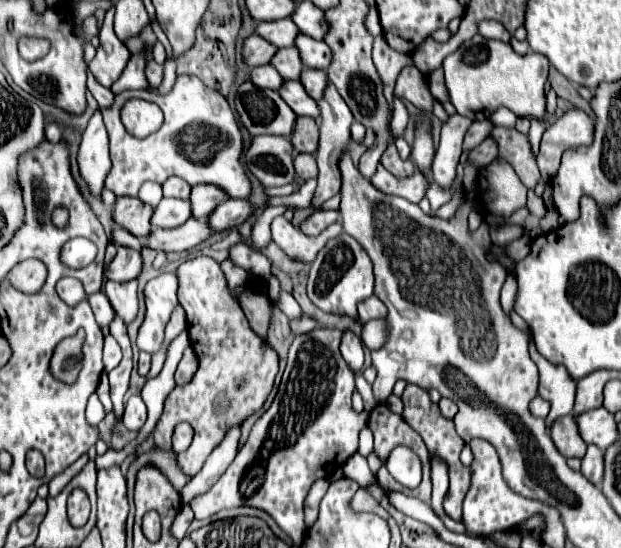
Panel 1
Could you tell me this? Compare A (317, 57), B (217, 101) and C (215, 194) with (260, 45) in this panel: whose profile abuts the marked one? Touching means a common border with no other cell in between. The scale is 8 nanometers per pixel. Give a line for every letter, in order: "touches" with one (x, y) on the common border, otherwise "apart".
A: apart
B: apart
C: apart

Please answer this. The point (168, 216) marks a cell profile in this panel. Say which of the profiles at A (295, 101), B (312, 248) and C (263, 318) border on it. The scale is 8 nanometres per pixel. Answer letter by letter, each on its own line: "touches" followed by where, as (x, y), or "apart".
A: apart
B: apart
C: apart

